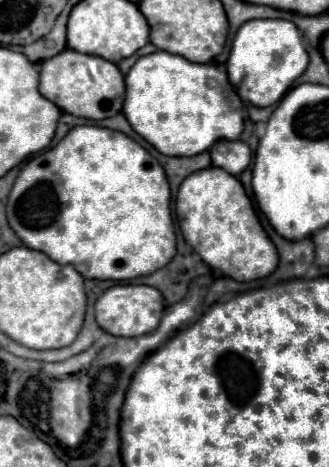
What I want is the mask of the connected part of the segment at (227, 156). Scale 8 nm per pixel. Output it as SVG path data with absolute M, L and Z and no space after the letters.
M220 140L210 148L212 166L218 166L234 176L238 176L252 160L252 152L242 140Z

